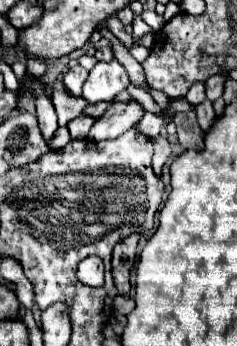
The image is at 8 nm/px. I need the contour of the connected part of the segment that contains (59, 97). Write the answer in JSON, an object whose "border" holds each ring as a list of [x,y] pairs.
{"border":[[[53,81],[51,95],[53,95],[55,111],[59,115],[59,127],[65,127],[71,119],[79,117],[79,113],[87,107],[87,101],[83,97],[67,97],[67,93],[63,93],[61,81]]]}

